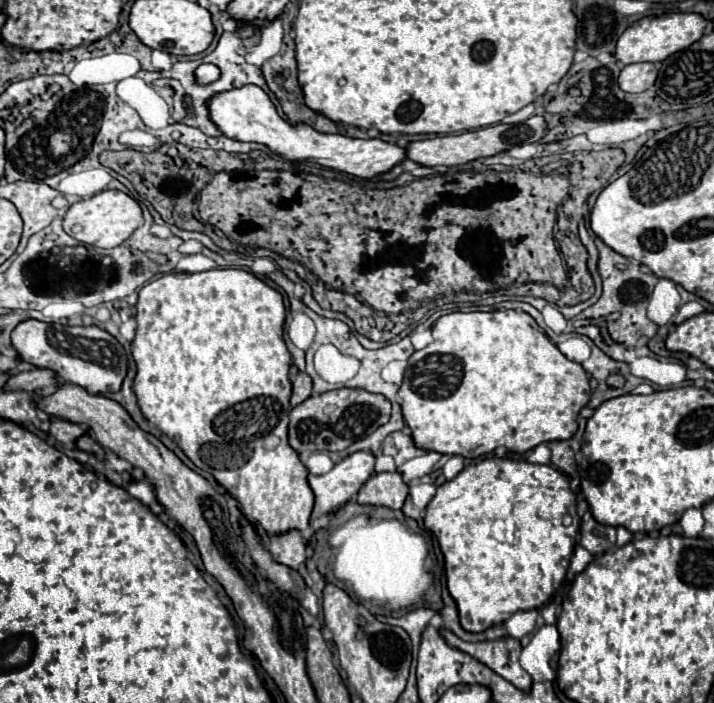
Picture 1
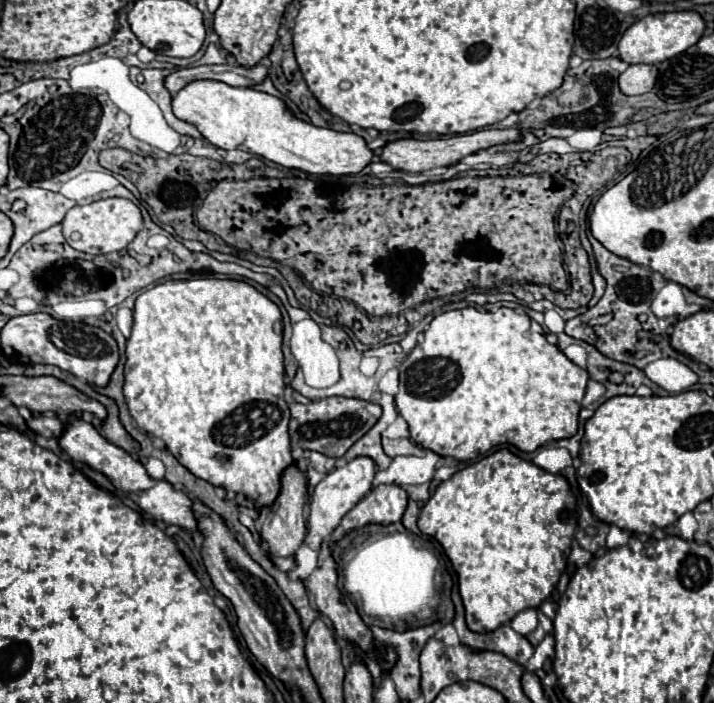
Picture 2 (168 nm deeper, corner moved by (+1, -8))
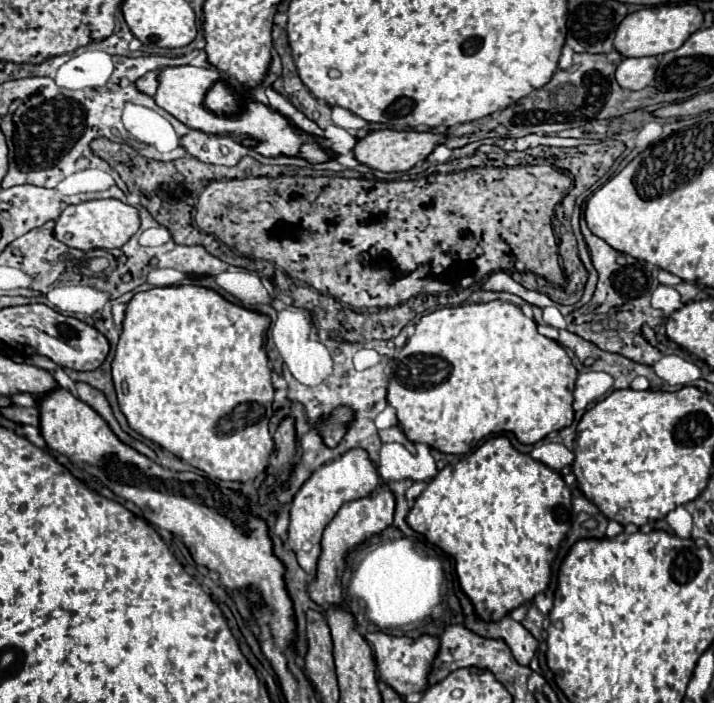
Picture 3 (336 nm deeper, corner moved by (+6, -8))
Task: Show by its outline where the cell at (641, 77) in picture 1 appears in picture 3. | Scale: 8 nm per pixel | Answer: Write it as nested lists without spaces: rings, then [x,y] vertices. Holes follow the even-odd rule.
[[[626,57],[616,69],[616,81],[630,91],[644,89],[656,77],[656,69],[656,57]]]

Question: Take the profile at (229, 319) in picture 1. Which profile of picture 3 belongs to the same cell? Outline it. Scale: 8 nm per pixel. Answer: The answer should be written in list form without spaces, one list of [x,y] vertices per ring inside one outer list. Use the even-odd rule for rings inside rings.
[[[178,285],[136,293],[126,307],[112,361],[112,379],[128,425],[210,477],[224,481],[248,481],[258,477],[268,467],[270,453],[274,451],[274,441],[268,431],[274,387],[264,351],[268,327],[268,317],[234,305],[212,289]]]

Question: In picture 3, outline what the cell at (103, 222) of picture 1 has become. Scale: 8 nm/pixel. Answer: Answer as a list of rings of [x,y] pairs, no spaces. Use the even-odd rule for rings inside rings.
[[[96,199],[96,201],[86,201],[86,203],[66,207],[56,221],[54,237],[64,245],[82,251],[116,249],[122,247],[138,231],[138,227],[140,227],[140,219],[136,207],[126,205],[118,199]]]

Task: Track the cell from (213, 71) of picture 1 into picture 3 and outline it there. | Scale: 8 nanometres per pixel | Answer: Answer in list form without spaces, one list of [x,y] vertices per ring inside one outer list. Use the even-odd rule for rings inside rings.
[[[148,71],[148,73],[144,73],[140,79],[134,81],[134,87],[136,87],[140,93],[144,93],[144,95],[154,95],[154,91],[156,91],[156,87],[158,87],[156,75],[158,75],[158,71]]]

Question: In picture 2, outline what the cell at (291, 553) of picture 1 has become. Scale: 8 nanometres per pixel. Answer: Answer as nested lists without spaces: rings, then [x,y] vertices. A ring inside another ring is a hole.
[[[293,465],[293,467],[289,467],[283,473],[281,485],[283,485],[283,489],[281,489],[279,499],[267,511],[267,519],[265,519],[263,529],[261,529],[261,537],[269,545],[269,553],[273,557],[295,557],[297,549],[303,545],[303,539],[305,539],[303,505],[305,505],[305,489],[307,489],[307,483],[305,483],[305,477],[299,471],[299,467]]]

